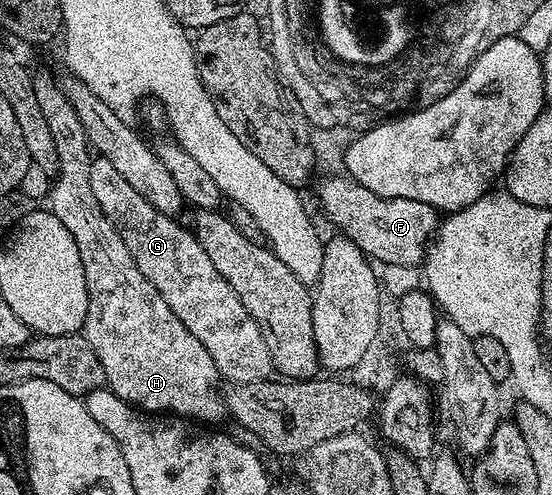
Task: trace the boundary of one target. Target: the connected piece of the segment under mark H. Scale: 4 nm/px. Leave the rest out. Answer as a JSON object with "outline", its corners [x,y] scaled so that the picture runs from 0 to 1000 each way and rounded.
{"outline":[[[60,147],[60,174],[63,176],[63,200],[71,200],[71,216],[85,240],[85,259],[100,281],[100,313],[103,315],[103,347],[94,360],[96,384],[89,390],[85,420],[98,430],[129,467],[129,483],[136,483],[136,499],[143,499],[143,523],[150,523],[150,556],[154,578],[161,598],[161,626],[154,638],[154,663],[150,679],[172,709],[179,733],[190,752],[190,778],[216,798],[234,818],[245,818],[250,826],[279,838],[319,838],[328,846],[348,846],[357,855],[379,855],[371,851],[409,848],[411,828],[404,808],[402,788],[393,788],[397,756],[389,741],[389,725],[375,717],[375,701],[317,644],[317,628],[303,620],[295,596],[274,580],[274,572],[252,547],[245,523],[237,523],[237,507],[223,491],[216,467],[194,442],[190,428],[179,418],[179,402],[165,388],[165,295],[150,253],[136,232],[129,208],[121,200],[116,178],[89,147]]]}

